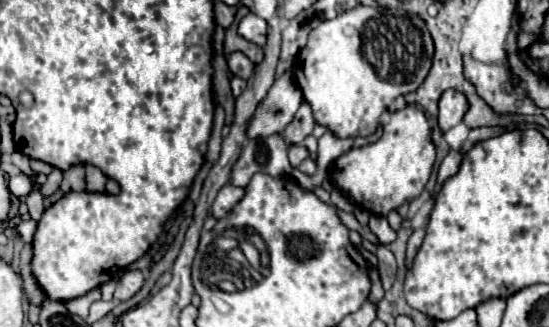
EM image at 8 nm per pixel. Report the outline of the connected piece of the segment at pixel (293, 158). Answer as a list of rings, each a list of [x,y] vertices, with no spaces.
[[[293,144],[293,146],[289,148],[288,157],[293,168],[297,168],[301,164],[301,160],[309,156],[309,151],[305,146],[301,146],[301,144]]]

